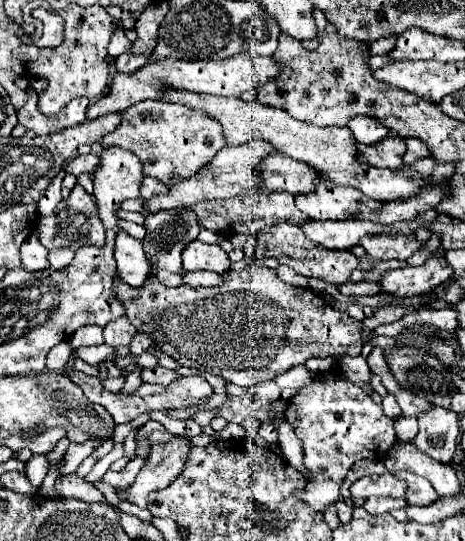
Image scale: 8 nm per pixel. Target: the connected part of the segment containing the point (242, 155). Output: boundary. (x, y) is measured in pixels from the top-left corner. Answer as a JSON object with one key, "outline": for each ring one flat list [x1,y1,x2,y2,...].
{"outline":[[250,140,250,142,242,144,242,146,226,146,196,176,186,178,186,180,178,178,174,182,174,188,168,188,170,192,166,196,156,196,152,200,146,200,144,208,148,208,150,212,158,212,158,210,194,206,194,204,198,204,202,200,236,196,242,190,254,188,258,184,258,178,260,178,260,160,264,160,272,152,274,152,274,148,272,148,272,144,266,144,266,140]]}

